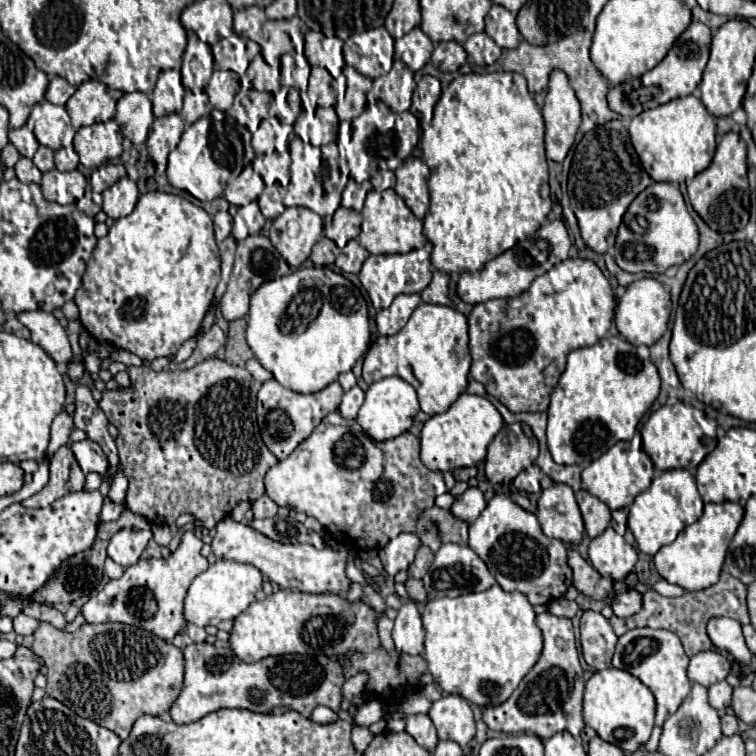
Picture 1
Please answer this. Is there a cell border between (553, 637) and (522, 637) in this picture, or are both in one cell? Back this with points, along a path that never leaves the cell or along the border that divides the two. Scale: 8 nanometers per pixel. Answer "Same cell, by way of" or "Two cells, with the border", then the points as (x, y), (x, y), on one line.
Two cells, with the border (514, 691), (520, 685), (522, 678), (532, 670), (534, 664), (538, 662), (542, 655), (543, 634), (540, 627), (536, 624), (537, 615)

